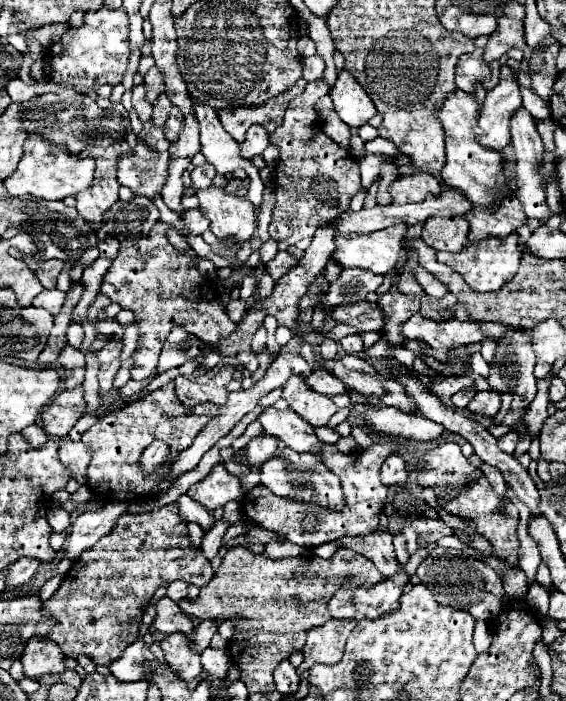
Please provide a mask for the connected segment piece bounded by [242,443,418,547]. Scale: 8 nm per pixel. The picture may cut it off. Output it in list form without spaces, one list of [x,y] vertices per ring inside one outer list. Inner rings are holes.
[[[372,443],[368,449],[358,449],[354,453],[344,455],[334,445],[326,445],[320,459],[332,473],[336,473],[342,479],[342,489],[346,495],[346,509],[342,509],[342,511],[330,511],[330,509],[322,509],[318,505],[288,501],[286,497],[274,495],[264,485],[256,485],[252,491],[248,491],[244,495],[242,513],[248,521],[252,521],[268,531],[282,533],[286,537],[286,541],[302,545],[302,547],[318,547],[318,545],[336,541],[346,535],[368,535],[376,529],[378,517],[382,513],[382,505],[388,495],[388,485],[384,485],[380,481],[380,467],[384,465],[386,457],[390,457],[390,455],[400,455],[406,461],[406,471],[414,471],[418,467],[416,455],[404,447]]]

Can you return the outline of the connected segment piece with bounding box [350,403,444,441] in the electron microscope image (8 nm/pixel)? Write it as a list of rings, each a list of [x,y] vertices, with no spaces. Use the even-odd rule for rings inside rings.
[[[370,403],[354,405],[350,417],[370,423],[376,431],[384,435],[416,439],[416,441],[432,441],[444,433],[444,427],[422,417],[422,413],[402,413],[400,409],[378,409]]]

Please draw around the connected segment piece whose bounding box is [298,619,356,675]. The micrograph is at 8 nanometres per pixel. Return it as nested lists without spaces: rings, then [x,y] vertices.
[[[330,619],[322,627],[316,627],[308,633],[306,645],[302,649],[304,663],[298,667],[298,675],[308,671],[316,663],[334,665],[342,659],[346,639],[350,631],[354,629],[356,621],[342,621],[342,619]]]

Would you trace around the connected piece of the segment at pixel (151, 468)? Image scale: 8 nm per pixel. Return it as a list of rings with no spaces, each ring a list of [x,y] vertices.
[[[154,441],[142,455],[142,469],[146,473],[154,473],[168,459],[168,455],[168,445],[164,441]]]

